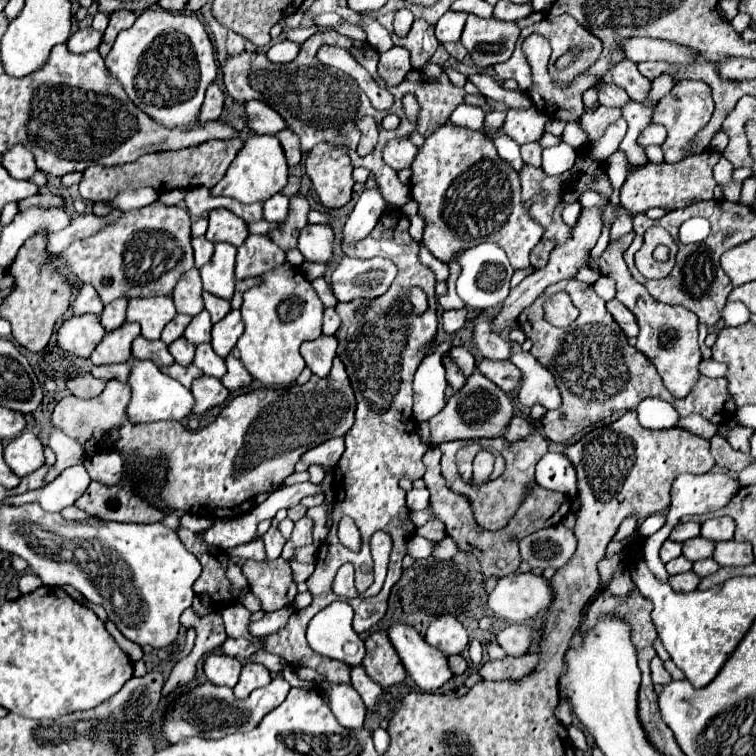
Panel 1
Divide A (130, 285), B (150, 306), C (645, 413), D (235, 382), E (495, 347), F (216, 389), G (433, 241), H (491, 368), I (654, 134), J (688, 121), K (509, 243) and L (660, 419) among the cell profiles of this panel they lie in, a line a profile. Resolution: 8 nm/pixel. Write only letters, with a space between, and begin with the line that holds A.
A
B
C L
D
E
F
G K
H
I
J

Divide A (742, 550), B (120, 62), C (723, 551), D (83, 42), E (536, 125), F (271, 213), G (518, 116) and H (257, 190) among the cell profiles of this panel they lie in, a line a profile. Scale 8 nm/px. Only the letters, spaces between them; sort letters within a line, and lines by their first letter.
A C
B
D
E G
F
H

